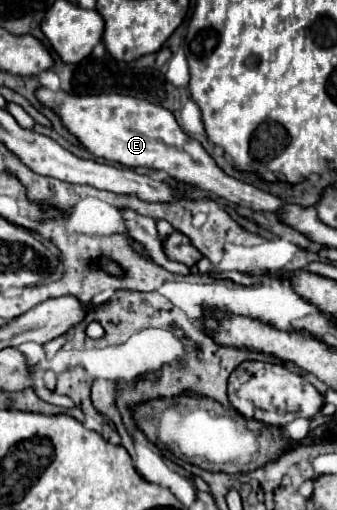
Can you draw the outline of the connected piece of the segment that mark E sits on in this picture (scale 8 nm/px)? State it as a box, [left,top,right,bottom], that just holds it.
[36,87,286,213]

